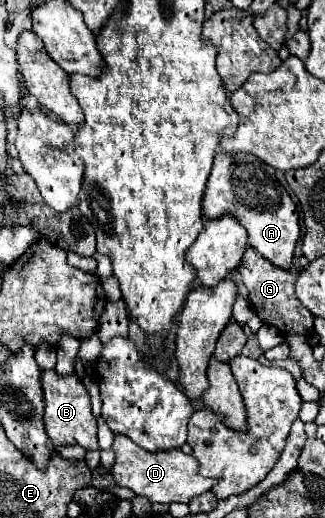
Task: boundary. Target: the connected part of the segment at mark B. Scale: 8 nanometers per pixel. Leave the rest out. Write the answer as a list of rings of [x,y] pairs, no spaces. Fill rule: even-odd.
[[[44,371],[42,387],[44,387],[44,399],[46,399],[44,425],[52,443],[54,445],[80,445],[86,451],[100,451],[96,417],[92,415],[92,409],[90,409],[90,395],[80,383],[80,379],[76,375],[62,377],[56,371]]]

